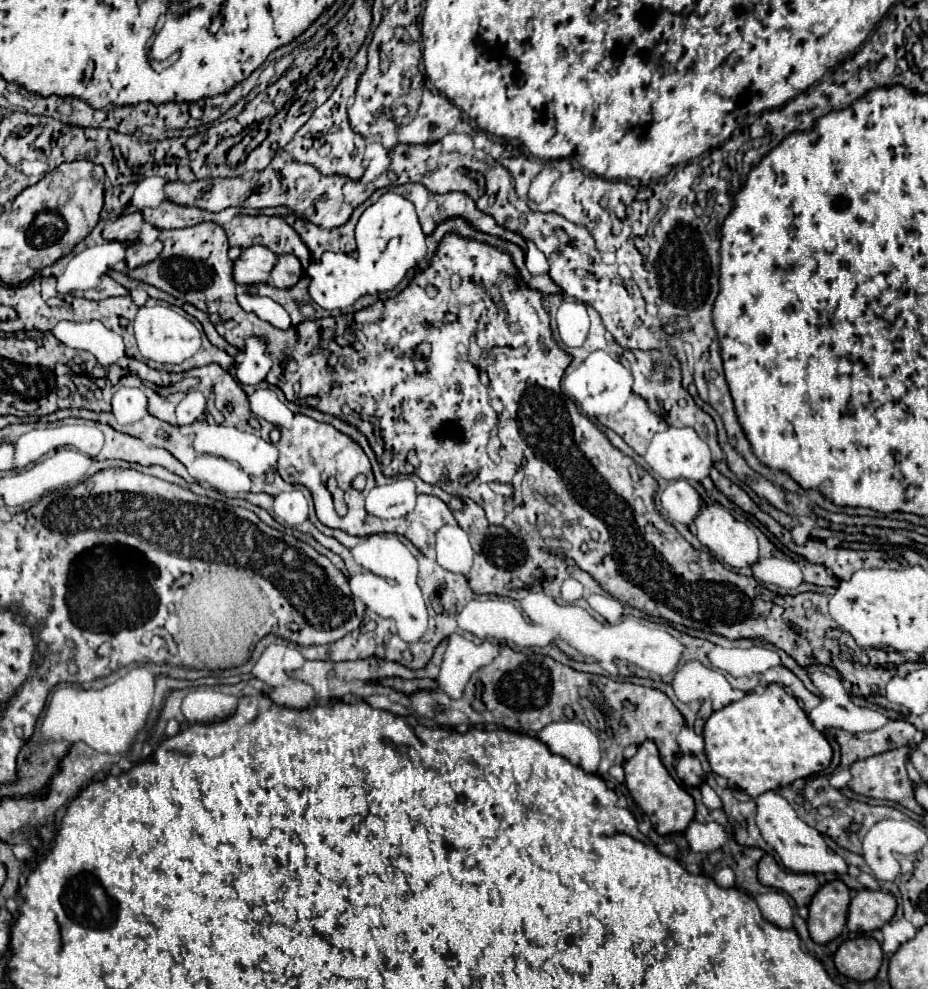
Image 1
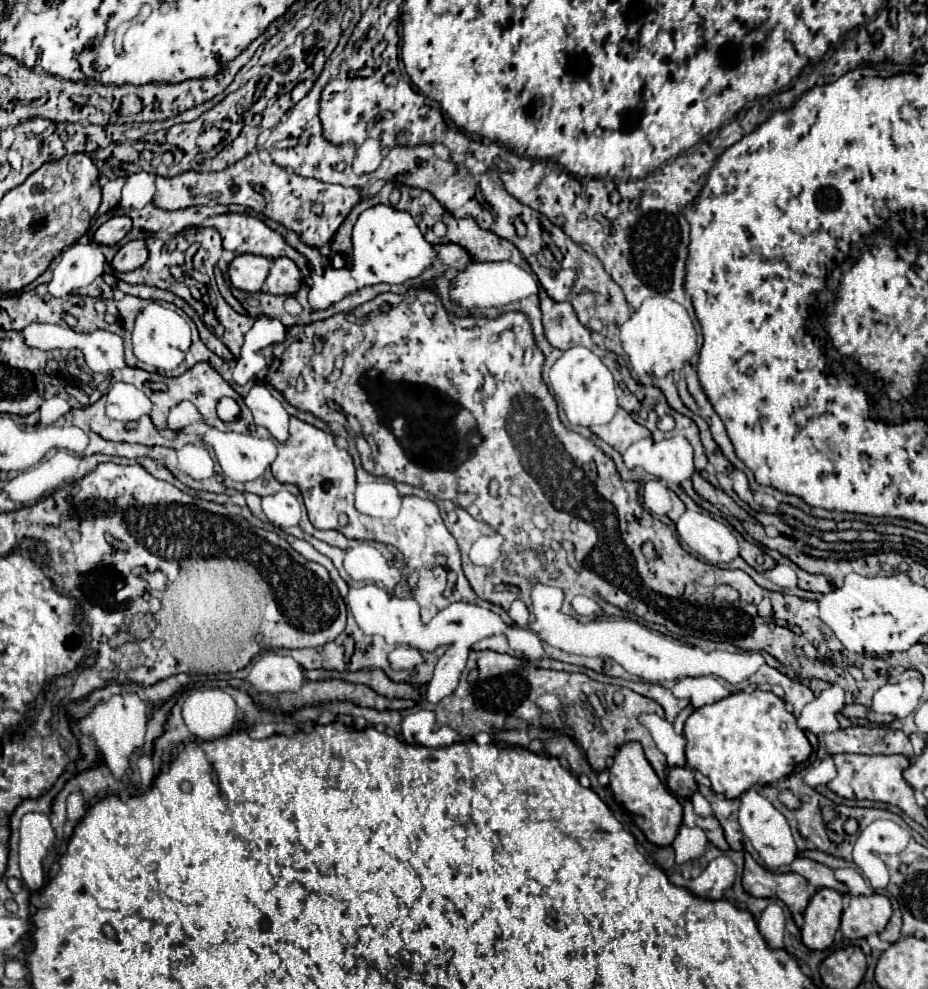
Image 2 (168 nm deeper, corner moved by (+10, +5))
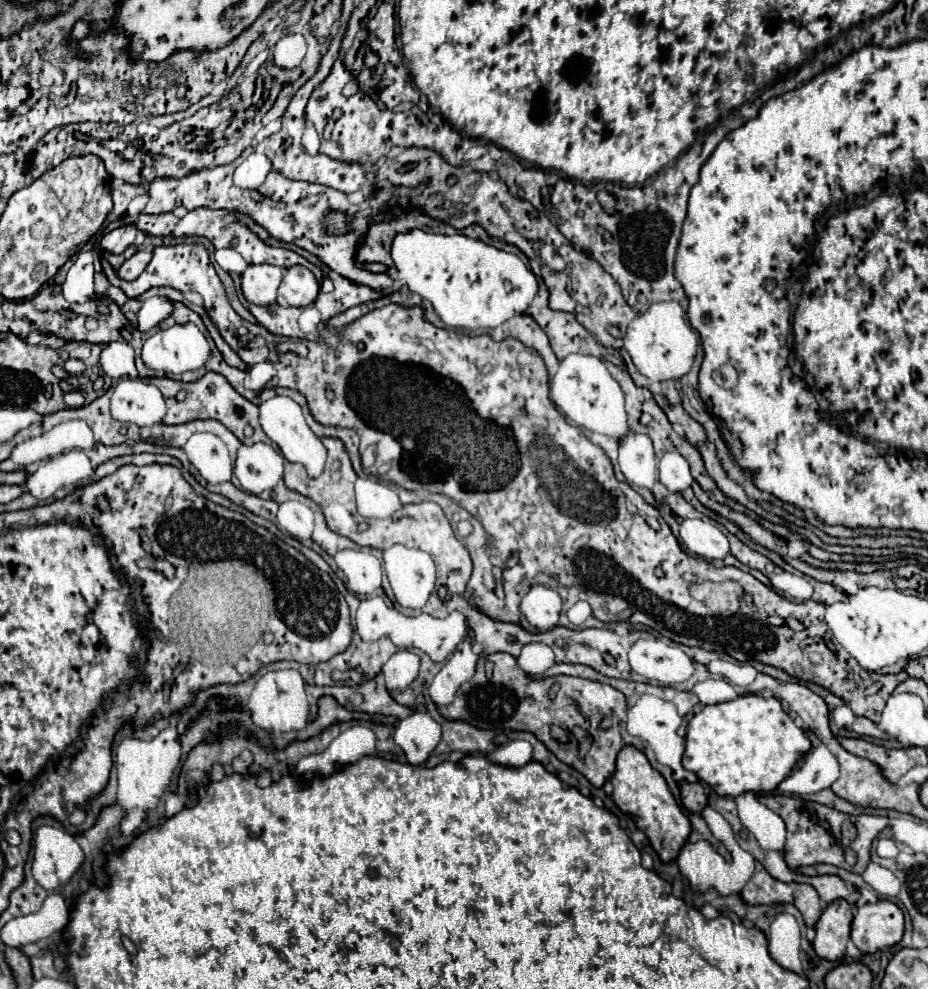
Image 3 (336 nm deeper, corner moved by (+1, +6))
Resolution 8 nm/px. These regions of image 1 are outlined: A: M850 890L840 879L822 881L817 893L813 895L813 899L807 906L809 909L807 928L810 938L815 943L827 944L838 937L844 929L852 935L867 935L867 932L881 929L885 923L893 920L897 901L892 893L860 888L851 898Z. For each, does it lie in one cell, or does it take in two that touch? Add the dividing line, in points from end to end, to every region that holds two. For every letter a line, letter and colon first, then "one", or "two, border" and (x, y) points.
A: two, border (851, 898), (846, 911), (846, 921), (844, 923), (846, 928)

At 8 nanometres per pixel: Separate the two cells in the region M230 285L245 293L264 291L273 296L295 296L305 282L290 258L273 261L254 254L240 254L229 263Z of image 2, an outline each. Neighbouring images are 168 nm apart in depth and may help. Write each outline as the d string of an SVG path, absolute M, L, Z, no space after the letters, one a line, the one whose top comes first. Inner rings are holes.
M254 254L235 256L229 263L230 285L252 295L263 291L271 264L271 259Z
M278 258L272 261L263 291L273 296L295 296L304 283L300 269L290 258Z

